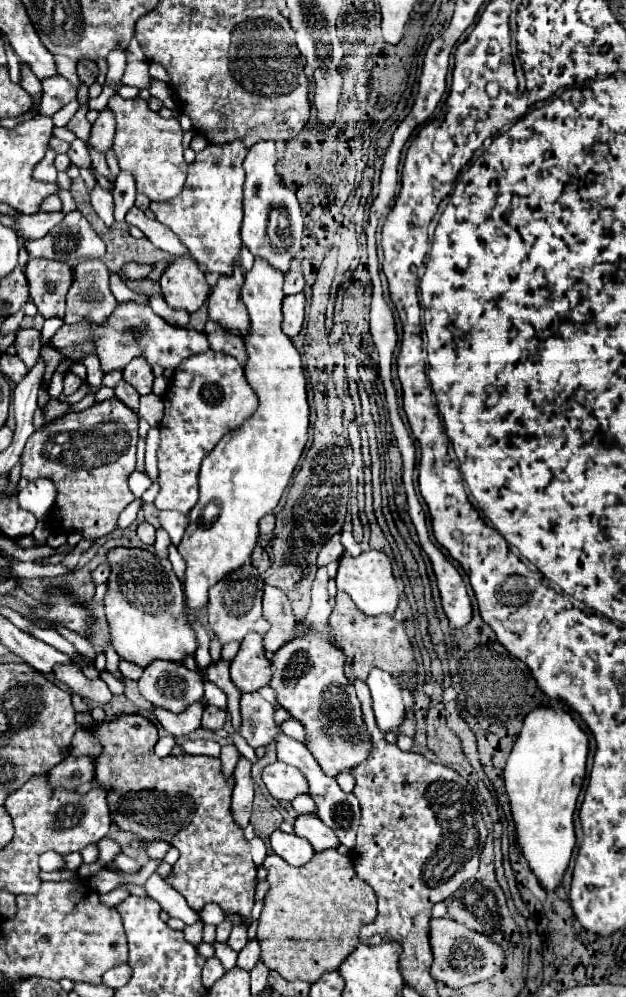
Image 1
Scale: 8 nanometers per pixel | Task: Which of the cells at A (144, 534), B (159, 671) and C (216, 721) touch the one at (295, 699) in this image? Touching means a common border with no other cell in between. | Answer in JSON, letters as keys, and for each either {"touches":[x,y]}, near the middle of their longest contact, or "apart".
{"A":"apart","B":"apart","C":"apart"}

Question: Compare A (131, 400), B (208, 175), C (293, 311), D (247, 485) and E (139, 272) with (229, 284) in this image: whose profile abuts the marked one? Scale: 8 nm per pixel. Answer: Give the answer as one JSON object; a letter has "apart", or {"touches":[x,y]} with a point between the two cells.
{"A":"apart","B":{"touches":[232,272]},"C":"apart","D":{"touches":[245,305]},"E":"apart"}

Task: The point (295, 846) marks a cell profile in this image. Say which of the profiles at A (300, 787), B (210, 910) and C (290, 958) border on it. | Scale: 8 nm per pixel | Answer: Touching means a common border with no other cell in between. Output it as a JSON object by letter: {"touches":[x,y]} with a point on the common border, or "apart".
{"A":"apart","B":"apart","C":{"touches":[290,863]}}

